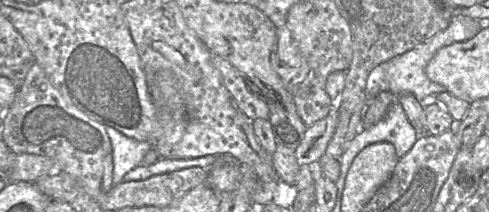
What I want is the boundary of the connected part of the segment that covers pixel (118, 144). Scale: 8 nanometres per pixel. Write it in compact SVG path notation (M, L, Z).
M105 126L112 146L113 186L123 182L128 171L139 166L153 141L138 141L129 138L116 129Z

